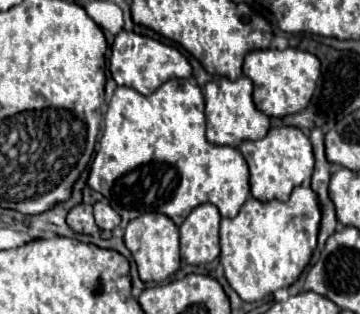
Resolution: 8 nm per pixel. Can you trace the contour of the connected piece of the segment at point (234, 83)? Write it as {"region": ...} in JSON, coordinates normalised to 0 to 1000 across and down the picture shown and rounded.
{"region":[[[592,242],[592,255],[564,274],[569,369],[575,369],[575,446],[586,459],[658,471],[675,446],[725,446],[747,420],[747,401],[753,401],[747,376],[708,344],[697,299],[703,299],[703,261],[686,242],[669,242],[658,255]]]}

